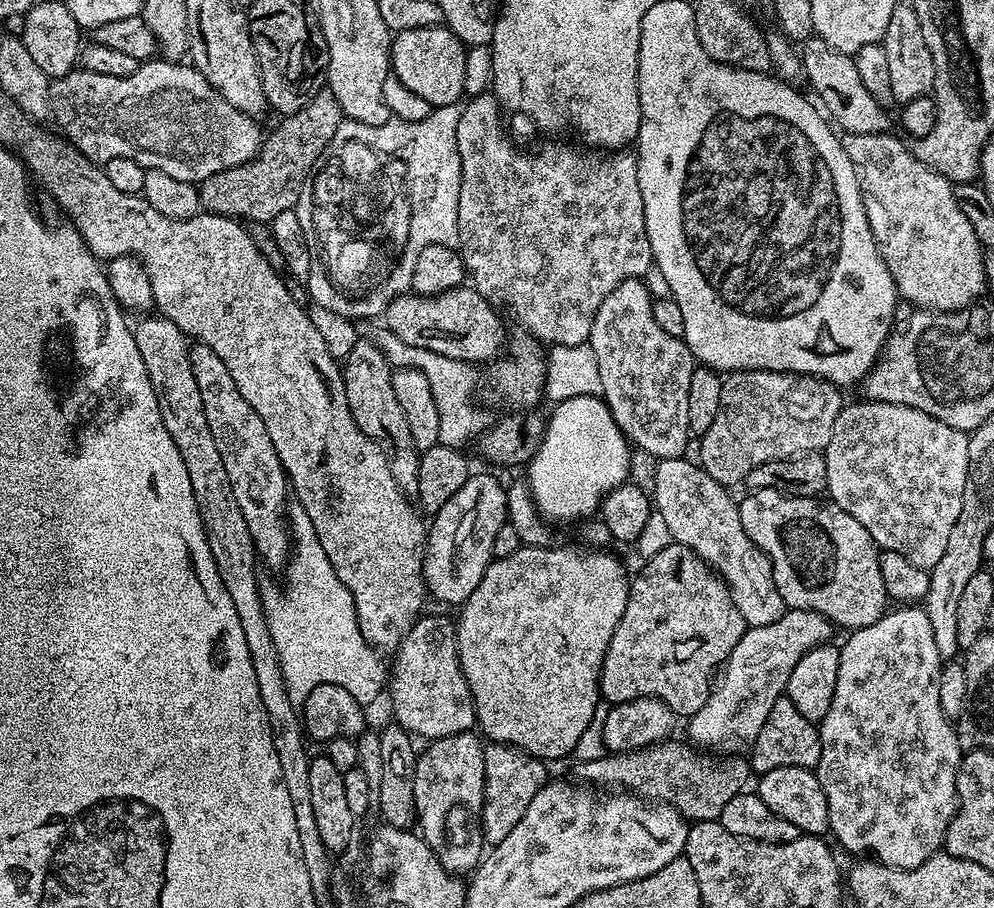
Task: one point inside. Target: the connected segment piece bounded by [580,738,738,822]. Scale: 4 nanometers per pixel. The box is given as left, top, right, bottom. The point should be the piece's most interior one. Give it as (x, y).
(666, 771)

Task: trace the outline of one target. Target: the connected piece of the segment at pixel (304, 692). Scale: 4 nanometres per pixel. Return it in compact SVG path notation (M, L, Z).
M296 506L293 507L292 512L292 536L296 539L296 553L291 556L287 561L288 573L284 576L284 589L281 592L268 592L265 591L262 596L262 611L264 613L264 622L270 634L270 638L274 642L274 650L276 651L276 657L280 663L280 673L284 679L284 690L288 693L288 702L293 706L303 705L305 698L310 694L310 690L314 690L314 686L322 686L323 684L343 684L344 687L353 690L360 690L363 684L368 684L368 692L372 696L376 696L385 691L386 688L386 672L380 669L381 657L378 655L377 649L373 648L367 640L364 639L364 635L360 632L360 624L356 621L356 607L352 601L352 595L350 590L346 590L346 586L338 578L338 574L334 574L334 566L330 566L330 558L326 558L326 550L322 550L322 546L318 542L316 537L316 531L314 526L310 522L310 518L304 513L303 508Z

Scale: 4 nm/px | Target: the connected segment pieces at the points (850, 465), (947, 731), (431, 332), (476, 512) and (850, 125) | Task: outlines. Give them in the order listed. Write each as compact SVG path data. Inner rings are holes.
M875 402L859 403L852 404L849 408L848 405L841 407L838 418L834 418L834 430L830 434L830 442L822 453L826 462L827 495L832 495L829 497L831 503L836 507L846 514L850 514L850 518L858 518L858 522L862 522L862 526L866 526L877 549L885 552L897 552L910 562L914 562L914 566L931 570L936 567L938 558L942 558L942 550L946 550L946 542L950 542L950 530L954 530L954 522L958 522L964 509L964 491L968 481L968 436L956 428L946 426L946 422L938 422L938 418L930 418L930 414L922 414L922 410L914 410L910 406Z
M904 606L899 610L900 612L892 612L892 610L885 611L884 615L880 617L876 623L866 626L865 628L857 628L851 633L852 636L845 644L839 645L840 649L840 661L838 662L838 682L834 686L834 702L830 702L830 710L826 714L826 718L819 721L818 727L820 730L820 741L822 742L822 758L818 762L818 766L814 769L817 778L820 780L822 790L826 794L826 802L828 803L828 827L831 835L836 835L836 840L844 848L849 848L852 852L864 852L860 854L867 854L871 859L886 864L890 868L913 868L918 866L922 862L926 862L930 857L936 855L941 851L944 842L944 832L948 829L949 817L943 816L943 812L951 813L956 803L956 771L960 765L960 757L962 755L962 749L960 743L956 741L956 729L953 721L948 720L942 714L942 706L938 702L938 686L940 685L940 669L942 662L938 658L938 650L934 646L934 630L930 630L930 618L923 607L920 606Z
M472 286L452 288L427 298L415 294L400 294L388 304L386 328L410 346L437 351L452 359L467 362L488 360L504 340L504 328L489 301Z
M492 474L469 475L467 482L431 517L424 549L424 582L427 591L444 604L463 605L474 594L482 574L492 563L494 538L506 523L508 494Z
M819 38L803 41L802 48L803 75L808 75L809 86L820 95L819 103L822 108L824 103L823 111L831 117L837 129L845 128L843 131L848 134L889 131L889 113L876 104L874 98L870 98L870 90L862 86L862 78L858 78L858 66L849 53L839 52Z

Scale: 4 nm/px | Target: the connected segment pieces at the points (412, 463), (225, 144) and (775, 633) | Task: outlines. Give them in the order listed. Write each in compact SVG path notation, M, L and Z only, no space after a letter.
M357 339L356 345L342 364L344 393L352 421L357 427L377 442L389 440L392 443L392 452L390 448L392 477L401 492L412 494L415 493L418 482L420 453L416 450L416 443L412 441L410 426L406 426L406 418L402 414L402 408L398 406L398 398L394 398L393 371L382 349L375 342L371 339Z
M144 62L137 67L135 72L128 76L107 76L105 72L89 72L87 70L73 70L53 79L48 85L48 102L50 105L51 115L56 116L56 120L60 124L72 124L71 143L83 152L86 159L95 162L97 165L103 166L110 158L134 158L134 162L138 162L146 170L149 168L157 168L163 172L169 172L174 178L182 178L182 182L190 182L199 185L200 181L210 178L219 172L230 170L234 166L244 164L248 160L253 160L258 155L262 147L262 132L256 129L257 121L253 117L242 114L234 106L230 106L230 102L226 102L226 98L222 98L220 92L215 92L210 86L210 82L206 82L206 78L201 72L196 71L195 67L187 66L183 68L180 62Z
M788 608L784 615L766 626L749 627L738 642L738 646L728 656L728 663L719 673L712 691L708 694L708 701L704 703L702 710L698 710L687 721L688 732L693 740L691 743L701 744L704 748L720 748L723 744L734 743L735 740L745 740L745 742L755 740L758 730L762 730L762 722L766 722L766 714L770 714L770 706L774 706L774 702L787 689L788 679L794 666L798 666L800 659L811 648L829 643L833 639L832 631L834 625L828 617L820 612L801 608Z

